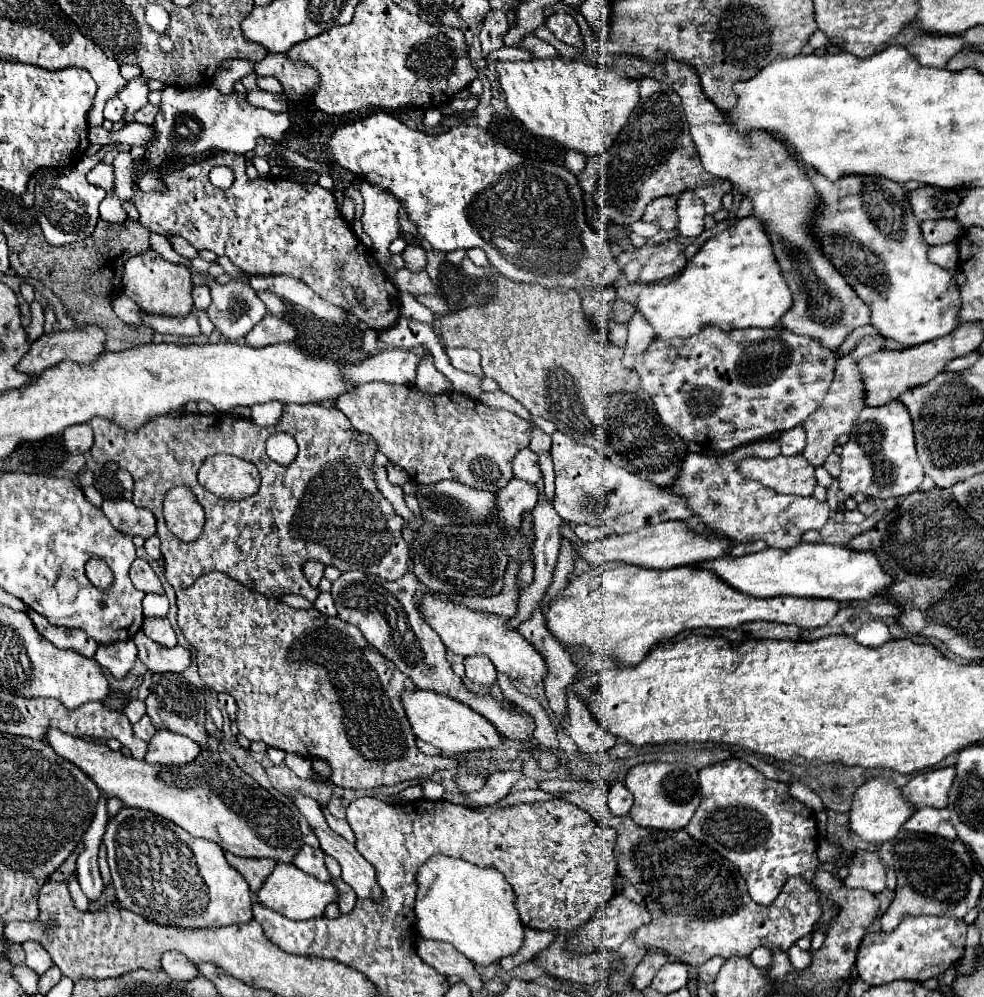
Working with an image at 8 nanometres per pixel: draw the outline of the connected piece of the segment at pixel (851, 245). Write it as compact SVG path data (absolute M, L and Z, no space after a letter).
M792 156L800 168L810 174L810 180L820 188L822 206L818 208L818 216L814 220L814 232L822 238L822 250L834 260L836 268L850 280L858 296L872 308L872 324L880 330L882 336L896 340L900 346L910 348L932 338L940 338L950 334L958 326L958 312L962 306L960 288L956 284L958 268L944 270L928 260L928 244L922 238L920 222L916 220L912 206L908 202L908 194L898 182L878 176L846 176L836 182L828 180L822 174L814 174L814 170Z

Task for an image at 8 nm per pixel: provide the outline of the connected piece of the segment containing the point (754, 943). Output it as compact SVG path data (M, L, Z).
M544 780L538 788L564 794L568 802L586 810L596 824L610 826L618 832L614 850L618 872L636 886L654 916L654 922L634 932L638 946L668 950L668 954L688 966L700 966L712 956L750 956L754 948L766 946L773 952L770 978L780 980L792 972L788 948L798 938L810 934L822 916L820 894L812 882L804 878L788 880L782 896L770 908L762 908L750 898L738 868L710 848L706 856L706 846L690 838L686 830L658 832L640 828L630 814L614 816L608 808L608 784Z

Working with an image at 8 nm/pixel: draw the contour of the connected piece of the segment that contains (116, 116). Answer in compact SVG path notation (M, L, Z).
M112 98L106 102L106 108L104 108L104 118L106 120L112 120L112 122L120 122L122 116L124 116L124 110L126 106L122 104L120 98Z

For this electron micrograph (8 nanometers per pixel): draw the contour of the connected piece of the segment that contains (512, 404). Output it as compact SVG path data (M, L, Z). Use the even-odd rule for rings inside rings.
M498 390L498 392L482 392L480 400L482 400L484 404L488 404L490 408L510 410L510 412L518 414L520 418L530 420L530 412L528 412L528 410L526 410L518 400L514 400L510 394L506 394L506 392L502 392L502 390Z

